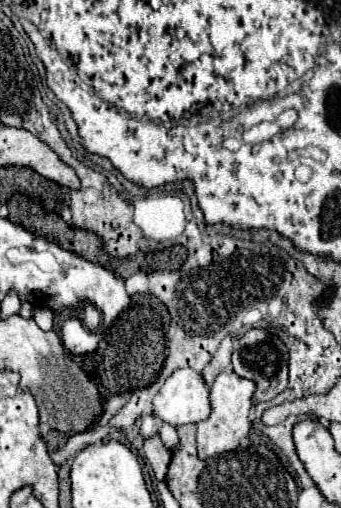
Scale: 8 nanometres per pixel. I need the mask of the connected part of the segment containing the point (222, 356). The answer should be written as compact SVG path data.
M226 338L226 340L220 344L218 352L214 354L212 362L206 366L204 374L202 374L202 378L204 378L204 382L206 382L208 386L212 386L212 382L216 380L216 376L218 376L220 372L224 372L224 370L230 368L230 356L232 356L232 338Z

